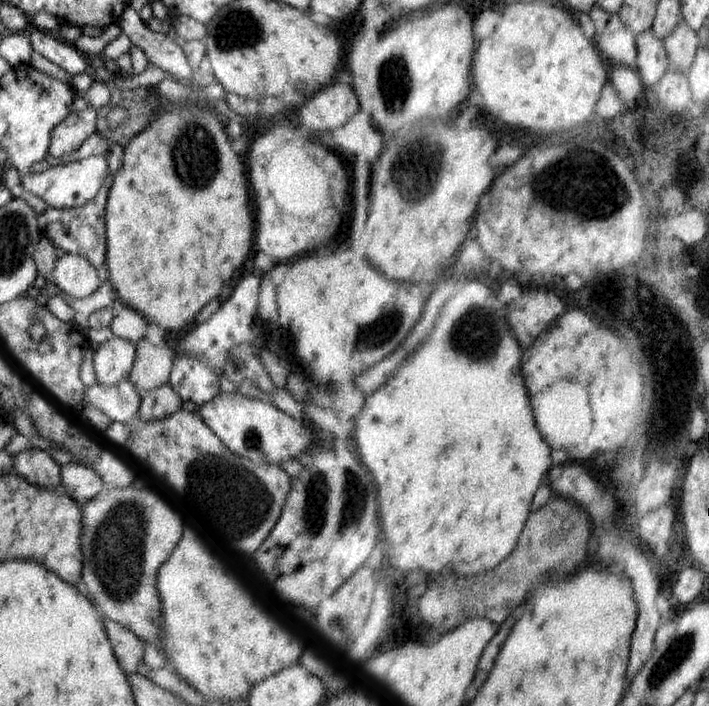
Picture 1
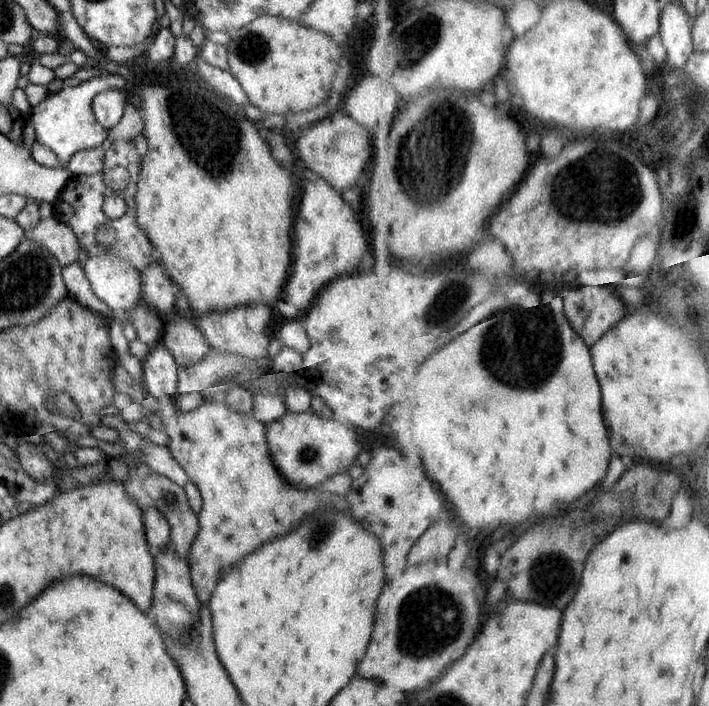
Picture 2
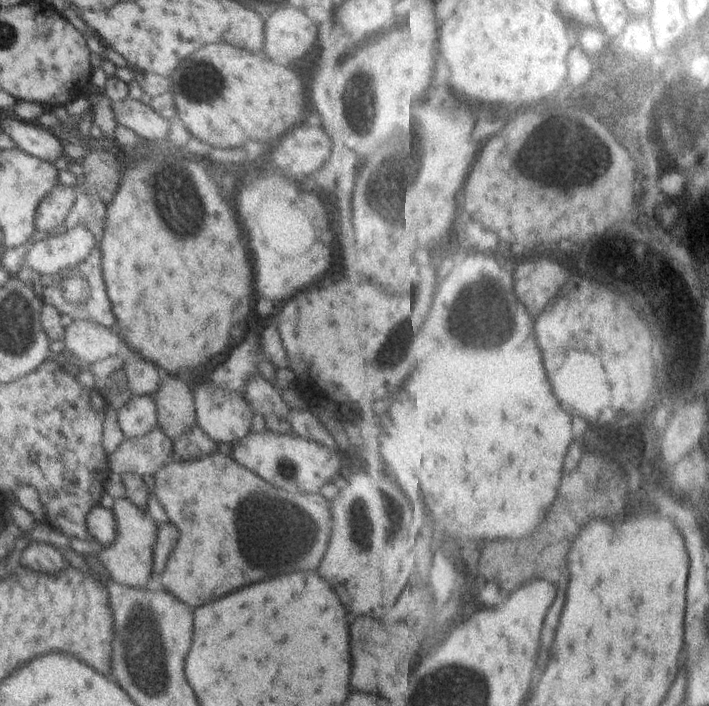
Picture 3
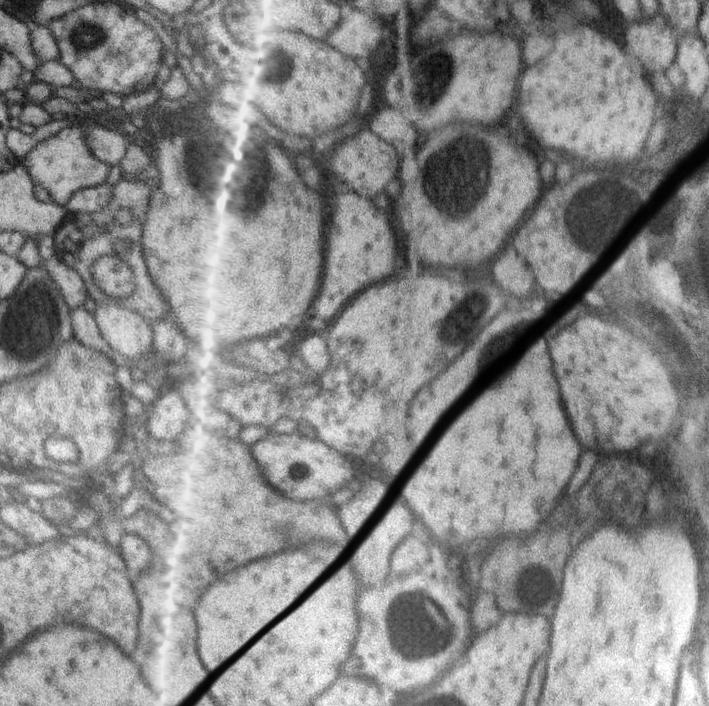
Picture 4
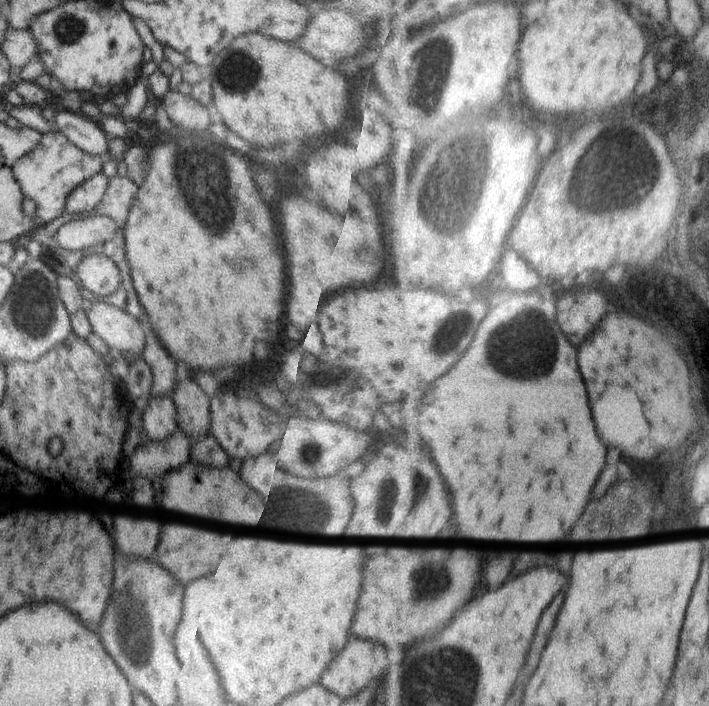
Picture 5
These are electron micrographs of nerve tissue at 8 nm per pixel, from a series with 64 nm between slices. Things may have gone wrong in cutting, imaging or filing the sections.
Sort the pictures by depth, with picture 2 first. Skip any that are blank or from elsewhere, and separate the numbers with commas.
2, 4, 5, 3, 1

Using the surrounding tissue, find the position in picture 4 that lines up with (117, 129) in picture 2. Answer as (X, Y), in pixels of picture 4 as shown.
(121, 168)

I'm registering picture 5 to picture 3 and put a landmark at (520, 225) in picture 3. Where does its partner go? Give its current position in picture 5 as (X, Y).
(561, 264)

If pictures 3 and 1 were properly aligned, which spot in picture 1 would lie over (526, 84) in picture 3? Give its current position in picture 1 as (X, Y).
(557, 109)

